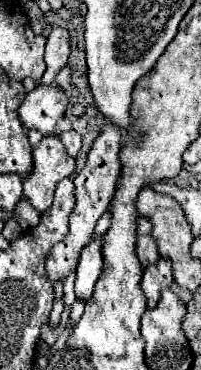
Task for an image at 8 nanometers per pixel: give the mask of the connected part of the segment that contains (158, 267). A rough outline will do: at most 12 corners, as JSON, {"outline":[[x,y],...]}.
{"outline":[[169,257],[147,265],[141,289],[153,309],[159,293],[173,285]]}

